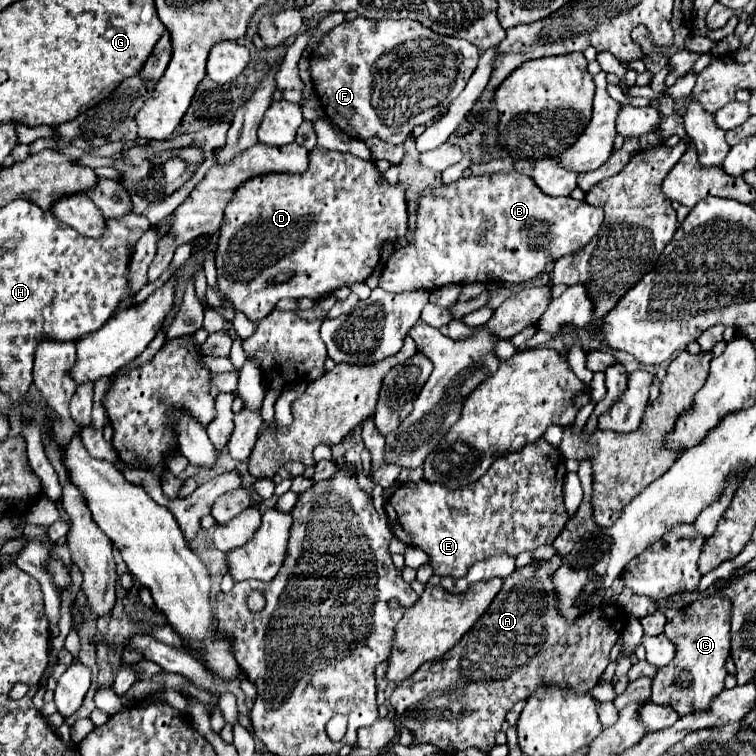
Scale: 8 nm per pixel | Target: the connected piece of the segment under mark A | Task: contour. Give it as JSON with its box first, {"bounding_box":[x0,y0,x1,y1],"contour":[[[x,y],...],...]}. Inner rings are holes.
{"bounding_box":[390,556,618,752],"contour":[[[554,556],[548,562],[532,562],[520,570],[514,570],[504,580],[500,594],[494,598],[484,616],[442,660],[426,662],[414,672],[414,676],[396,686],[390,704],[400,724],[412,732],[412,746],[434,744],[442,752],[458,752],[466,748],[488,752],[496,746],[494,738],[502,728],[506,712],[516,702],[526,700],[530,692],[536,690],[542,682],[560,684],[576,692],[590,692],[598,684],[600,676],[610,664],[608,654],[618,640],[618,630],[610,628],[612,622],[608,618],[600,618],[598,608],[576,620],[564,620],[564,616],[556,612],[556,606],[552,602],[552,576],[560,568],[560,564],[562,558]]]}

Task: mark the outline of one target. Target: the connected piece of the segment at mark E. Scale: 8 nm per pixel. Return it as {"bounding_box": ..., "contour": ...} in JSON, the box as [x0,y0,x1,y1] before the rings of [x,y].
{"bounding_box":[386,438,568,578],"contour":[[[540,438],[536,440],[536,444],[528,444],[516,454],[500,456],[500,460],[494,460],[480,480],[458,490],[446,490],[442,484],[430,484],[424,480],[406,482],[398,486],[396,492],[388,498],[386,514],[390,518],[390,528],[398,540],[408,546],[416,546],[428,554],[428,562],[432,564],[434,574],[442,578],[464,578],[468,570],[480,560],[488,560],[498,554],[508,554],[516,558],[526,550],[548,544],[550,538],[554,540],[568,520],[562,496],[564,478],[566,468],[560,450],[552,448],[544,438]]]}

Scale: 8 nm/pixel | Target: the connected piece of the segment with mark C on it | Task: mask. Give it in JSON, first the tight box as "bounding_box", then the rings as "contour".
{"bounding_box":[650,596,732,716],"contour":[[[712,596],[684,606],[668,620],[664,634],[676,646],[676,656],[668,666],[658,668],[650,696],[656,704],[670,706],[680,716],[686,716],[688,712],[706,710],[710,700],[724,690],[724,664],[730,656],[730,616],[732,604],[724,596]]]}

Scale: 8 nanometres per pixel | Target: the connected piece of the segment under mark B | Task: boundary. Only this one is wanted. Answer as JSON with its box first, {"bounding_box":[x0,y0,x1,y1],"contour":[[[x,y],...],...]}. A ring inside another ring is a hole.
{"bounding_box":[378,172,604,292],"contour":[[[518,172],[500,174],[472,174],[462,176],[452,184],[442,184],[428,188],[424,196],[418,198],[416,208],[416,230],[408,240],[408,246],[398,248],[384,264],[378,286],[386,292],[408,292],[408,290],[436,290],[446,284],[472,284],[472,282],[510,282],[520,284],[534,280],[548,268],[548,264],[558,258],[576,252],[588,244],[602,226],[604,212],[590,206],[584,200],[552,198],[540,192],[530,176]]]}

